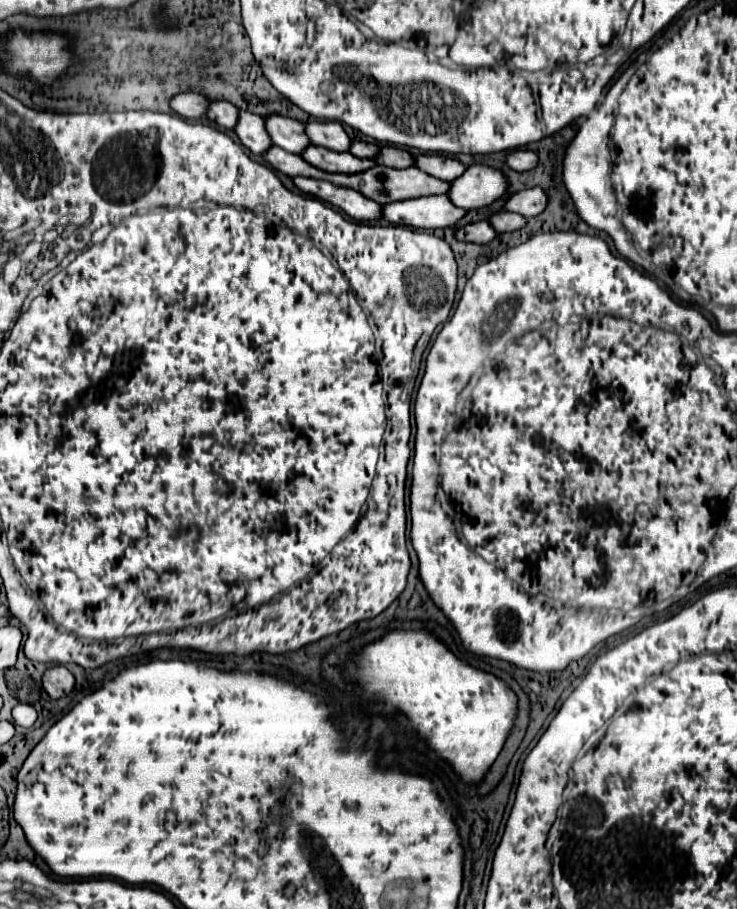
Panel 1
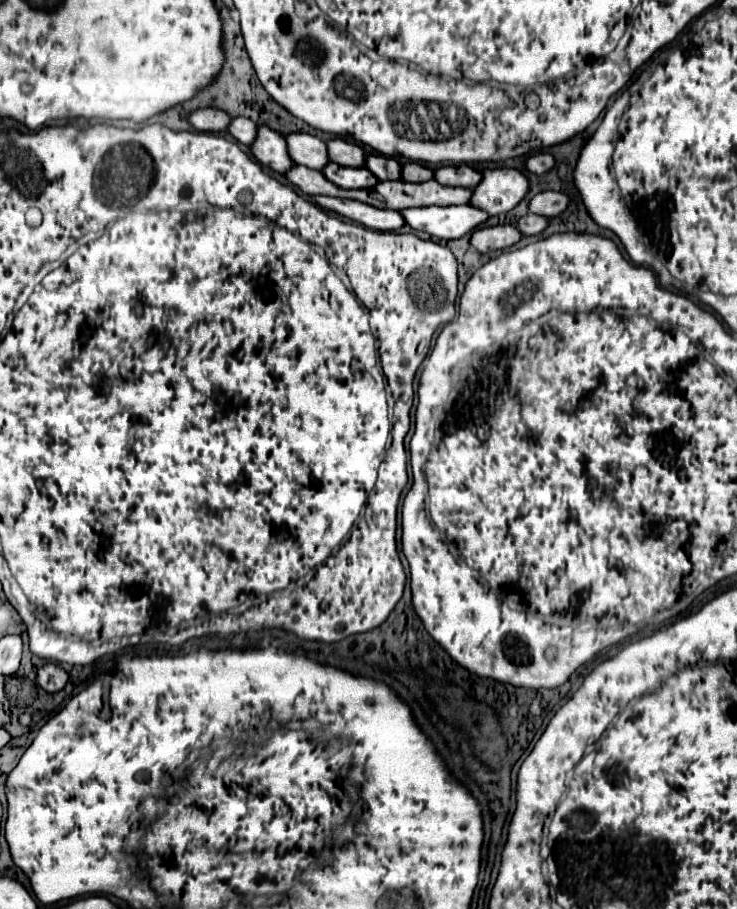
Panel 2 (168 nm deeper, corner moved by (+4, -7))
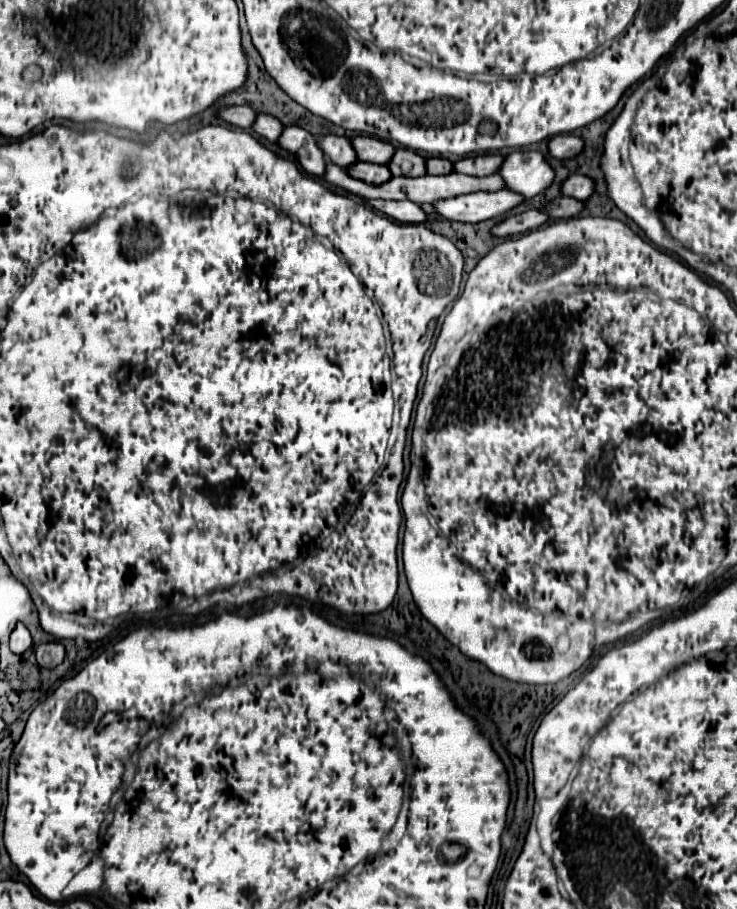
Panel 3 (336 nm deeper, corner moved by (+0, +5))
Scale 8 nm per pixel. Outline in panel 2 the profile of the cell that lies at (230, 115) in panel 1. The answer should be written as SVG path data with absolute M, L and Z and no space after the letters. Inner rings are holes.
M232 118L228 132L230 132L238 142L250 146L250 144L254 144L254 140L256 140L258 124L254 124L252 120L246 120L246 118Z

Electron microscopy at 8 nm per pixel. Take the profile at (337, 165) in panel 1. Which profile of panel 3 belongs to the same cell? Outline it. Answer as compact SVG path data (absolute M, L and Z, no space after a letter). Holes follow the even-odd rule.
M354 162L346 168L346 172L352 178L362 180L366 184L384 184L392 176L386 164L382 166L382 164L370 164L370 162Z

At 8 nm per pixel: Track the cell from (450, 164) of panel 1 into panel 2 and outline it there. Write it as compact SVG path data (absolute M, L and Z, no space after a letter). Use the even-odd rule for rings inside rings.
M458 164L458 166L442 166L442 168L436 168L434 178L440 184L446 184L446 186L476 188L478 182L482 180L482 174L476 168L468 166L468 164Z

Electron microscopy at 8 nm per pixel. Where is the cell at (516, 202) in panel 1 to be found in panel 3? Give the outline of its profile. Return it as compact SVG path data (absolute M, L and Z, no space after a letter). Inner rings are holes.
M572 174L560 184L562 196L570 196L576 200L586 200L592 194L592 188L594 188L594 182L582 174Z

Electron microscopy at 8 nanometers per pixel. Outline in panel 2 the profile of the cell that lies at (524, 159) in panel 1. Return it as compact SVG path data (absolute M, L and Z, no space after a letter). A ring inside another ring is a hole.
M538 152L538 154L534 154L534 156L530 156L526 160L528 170L534 172L534 174L546 174L546 172L550 172L554 168L554 164L556 164L556 160L548 152Z

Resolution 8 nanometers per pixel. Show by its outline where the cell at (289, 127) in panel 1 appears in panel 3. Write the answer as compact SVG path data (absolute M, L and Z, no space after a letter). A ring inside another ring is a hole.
M334 134L318 136L318 148L324 152L324 156L330 162L334 162L342 168L348 168L352 162L358 160L354 156L354 148L352 148L350 140L344 138L344 136L334 136Z

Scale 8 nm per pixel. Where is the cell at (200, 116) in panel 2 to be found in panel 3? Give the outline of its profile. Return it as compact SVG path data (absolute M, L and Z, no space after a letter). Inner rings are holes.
M228 106L228 108L218 110L218 118L238 128L250 128L256 118L256 112L250 106Z

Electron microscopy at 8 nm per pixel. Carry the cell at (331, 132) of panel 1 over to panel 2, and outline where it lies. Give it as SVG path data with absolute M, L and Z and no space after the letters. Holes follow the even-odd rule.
M342 138L328 140L328 154L330 154L330 160L340 166L362 168L366 164L366 152L358 144L350 144Z

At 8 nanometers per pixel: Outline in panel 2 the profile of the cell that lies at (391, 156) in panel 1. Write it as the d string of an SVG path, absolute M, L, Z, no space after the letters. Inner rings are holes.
M408 162L402 166L402 180L406 182L426 182L434 178L434 170L422 166L422 164L416 164L416 162Z

